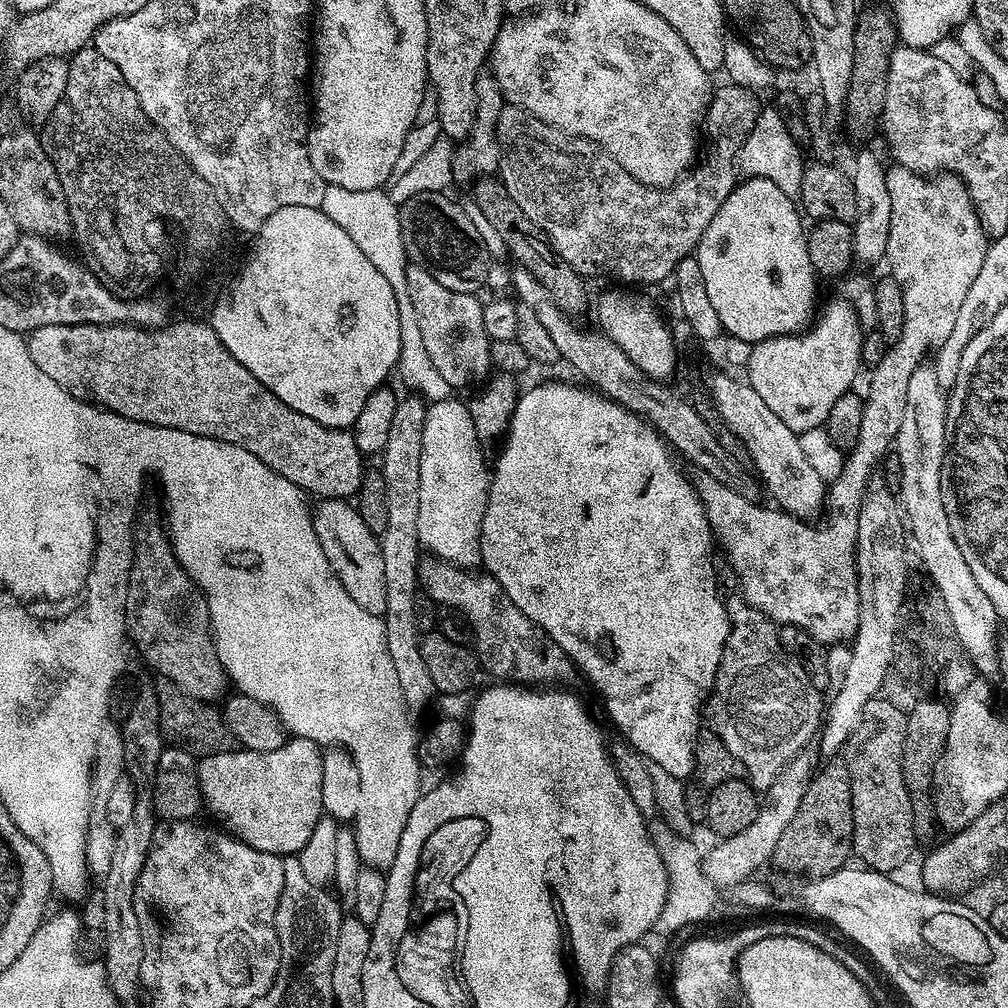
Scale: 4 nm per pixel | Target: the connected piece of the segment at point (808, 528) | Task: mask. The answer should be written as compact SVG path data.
M892 166L888 168L888 189L890 190L890 242L886 242L886 265L887 271L902 286L902 303L906 306L906 322L902 322L902 334L897 340L891 341L887 354L878 362L878 366L871 369L872 377L868 380L868 393L863 393L862 399L864 409L862 410L862 431L858 434L858 442L845 455L842 474L831 481L830 487L826 492L826 504L830 511L827 513L828 521L825 524L821 522L809 522L800 520L796 516L781 510L779 507L763 508L760 502L748 500L742 493L734 491L728 484L723 484L718 478L697 475L694 480L696 492L700 495L702 506L706 510L706 518L712 527L712 535L722 547L728 551L728 560L732 563L732 568L736 571L736 576L740 579L739 595L743 596L744 601L758 610L762 610L771 620L775 620L777 625L798 626L806 630L818 643L831 646L834 644L843 644L851 641L859 624L859 578L856 576L856 527L858 526L859 510L863 504L863 498L867 494L869 481L872 480L874 473L877 471L876 463L880 458L887 454L893 447L898 426L902 426L902 414L906 414L906 388L910 382L910 374L918 370L925 363L924 355L935 349L940 341L945 340L950 335L950 330L954 330L954 321L958 318L958 309L962 307L962 301L966 299L966 293L970 291L970 286L974 283L974 278L978 278L978 270L982 270L982 262L986 262L986 250L990 243L990 237L983 224L980 223L980 214L976 210L976 205L972 203L972 195L968 193L968 188L964 185L963 180L955 174L944 174L939 178L925 178L918 172L911 172L909 168L903 166Z

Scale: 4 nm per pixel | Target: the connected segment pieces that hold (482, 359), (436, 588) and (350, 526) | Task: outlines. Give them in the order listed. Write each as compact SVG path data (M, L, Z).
M409 263L406 270L406 290L414 307L415 331L422 335L422 346L429 351L430 362L438 374L453 390L485 381L492 368L492 359L489 354L491 341L482 319L483 301L479 301L475 293L450 290L414 263Z
M435 558L421 559L419 570L423 591L436 605L453 608L467 617L472 625L474 651L485 673L488 671L500 682L525 686L552 686L557 683L557 672L546 664L549 637L539 627L532 628L528 621L529 613L507 596L495 578L487 574L475 576L475 571Z
M325 500L311 509L310 515L314 534L318 538L318 546L322 546L322 554L326 554L326 562L330 562L330 570L338 574L338 582L346 586L346 594L366 610L366 614L383 617L386 610L386 569L382 563L382 550L377 533L362 522L355 503L348 500Z

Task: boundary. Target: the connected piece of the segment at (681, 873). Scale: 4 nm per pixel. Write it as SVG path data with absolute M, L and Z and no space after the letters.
M668 828L655 829L656 849L666 866L668 875L668 897L662 914L658 914L655 926L657 933L668 936L671 932L680 932L687 924L700 924L720 904L721 889L711 884L702 871L702 852L688 840L683 840L676 832Z

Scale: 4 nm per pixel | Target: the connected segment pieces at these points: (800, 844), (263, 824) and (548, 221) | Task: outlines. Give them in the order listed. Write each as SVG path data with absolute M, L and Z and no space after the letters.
M832 758L827 761L824 770L812 778L806 794L798 806L798 814L790 821L790 826L778 838L778 846L774 846L771 863L777 864L784 872L793 872L803 878L829 876L849 863L852 851L852 835L854 834L854 810L852 809L852 775L848 769L848 761L844 758Z
M293 738L289 748L261 756L216 756L200 768L201 801L236 839L275 856L295 856L324 815L321 745Z
M725 83L715 89L712 101L708 103L708 112L704 116L703 131L706 133L706 143L702 148L702 159L683 179L666 188L652 188L648 184L638 182L638 178L630 175L606 149L600 147L594 141L584 140L580 136L569 136L568 133L558 130L538 118L534 118L534 114L530 114L526 110L505 106L498 118L498 126L496 127L496 137L500 147L498 176L499 179L503 180L506 190L510 190L510 198L514 198L514 202L518 202L518 206L522 206L522 214L526 214L526 218L530 218L530 222L534 222L548 235L548 243L552 245L552 249L580 276L591 278L591 276L604 276L609 272L614 279L621 280L624 283L621 285L624 286L656 284L659 280L664 279L667 281L673 275L680 260L695 253L702 234L706 234L706 226L710 226L710 218L714 218L714 214L718 214L718 206L722 206L722 202L726 202L726 198L737 186L740 151L750 134L750 130L754 130L756 120L760 117L762 104L761 101L756 101L756 96L757 93L753 89L739 88L734 83Z

